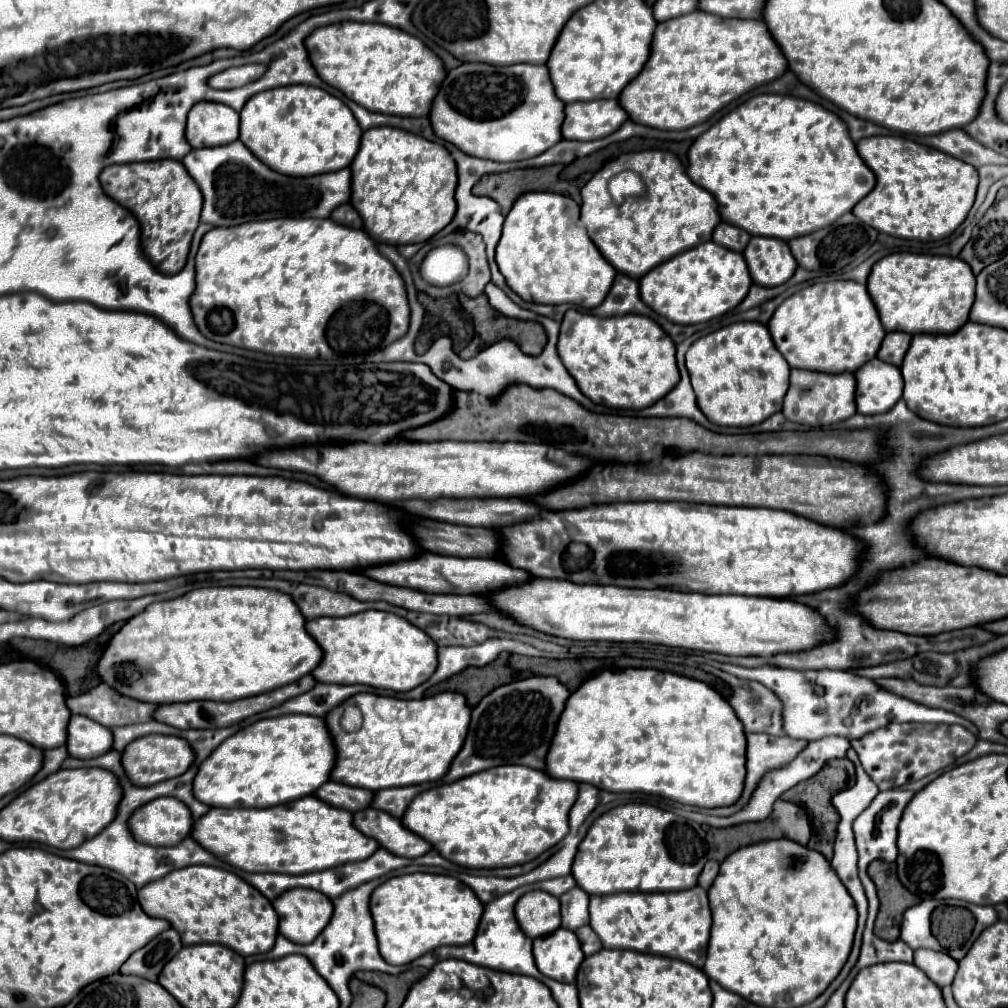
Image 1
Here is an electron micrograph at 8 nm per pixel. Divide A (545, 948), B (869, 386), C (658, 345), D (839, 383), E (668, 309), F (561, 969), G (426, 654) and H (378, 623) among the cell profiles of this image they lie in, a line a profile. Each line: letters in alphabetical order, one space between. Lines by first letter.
A F
B
C
D
E
G H

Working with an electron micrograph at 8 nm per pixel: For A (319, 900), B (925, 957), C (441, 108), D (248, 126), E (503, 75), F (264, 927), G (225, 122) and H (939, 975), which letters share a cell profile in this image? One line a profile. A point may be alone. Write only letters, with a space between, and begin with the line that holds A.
A
B H
C E
D
F
G

